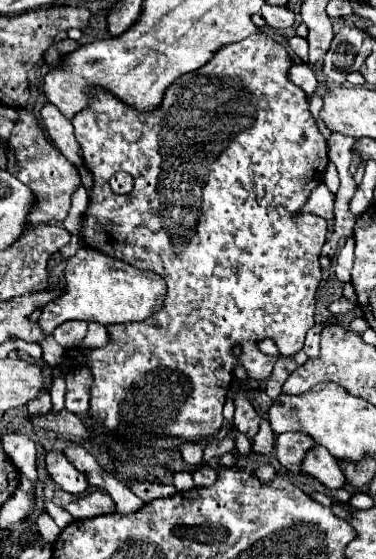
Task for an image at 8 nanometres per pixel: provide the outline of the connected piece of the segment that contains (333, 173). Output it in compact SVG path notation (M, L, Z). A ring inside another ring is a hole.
M329 161L325 169L322 181L324 182L324 184L326 184L326 186L332 193L337 193L340 186L340 179L336 170L336 166L331 161Z

